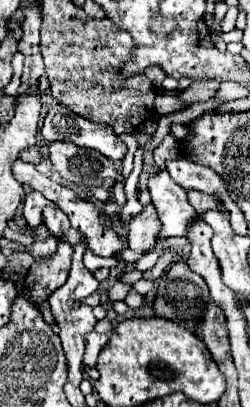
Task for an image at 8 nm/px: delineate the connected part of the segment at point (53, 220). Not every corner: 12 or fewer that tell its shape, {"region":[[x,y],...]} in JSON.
{"region":[[56,207],[42,211],[46,227],[62,241],[70,227],[68,217]]}

